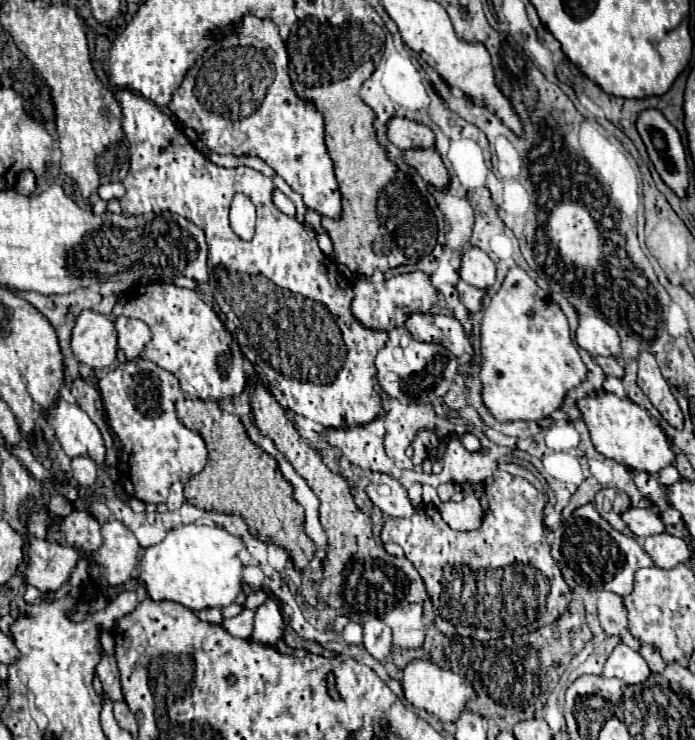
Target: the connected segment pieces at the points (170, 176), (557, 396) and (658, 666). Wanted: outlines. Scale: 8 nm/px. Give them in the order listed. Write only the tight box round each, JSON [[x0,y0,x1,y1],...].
[[114,89,388,427],[480,267,586,423],[640,645,666,673]]

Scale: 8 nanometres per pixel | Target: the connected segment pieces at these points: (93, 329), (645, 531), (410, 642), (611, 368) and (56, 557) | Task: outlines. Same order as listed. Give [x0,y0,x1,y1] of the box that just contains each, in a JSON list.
[[70,309,118,369],[622,509,664,537],[384,605,424,649],[596,357,624,377],[24,537,78,591]]

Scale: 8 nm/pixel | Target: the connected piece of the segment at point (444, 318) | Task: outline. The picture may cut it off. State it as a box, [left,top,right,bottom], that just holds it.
[406,313,472,357]

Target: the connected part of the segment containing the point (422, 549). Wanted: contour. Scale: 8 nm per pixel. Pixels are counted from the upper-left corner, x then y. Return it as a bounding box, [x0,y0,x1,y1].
[382,471,572,641]

